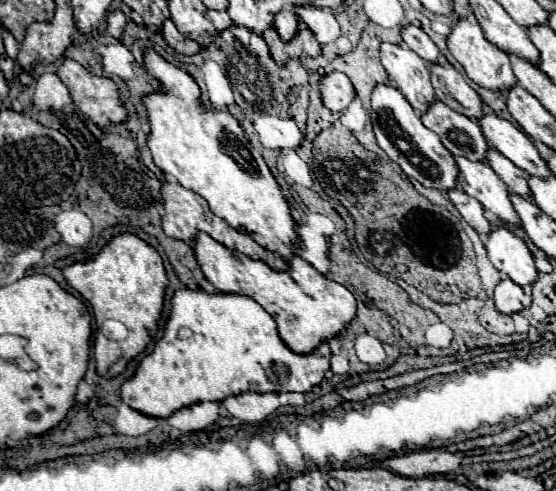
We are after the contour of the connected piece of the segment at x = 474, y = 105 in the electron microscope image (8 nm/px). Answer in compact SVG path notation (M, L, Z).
M441 62L441 64L429 64L431 72L431 84L435 88L437 100L445 102L449 108L477 120L483 116L483 104L479 94L465 82L461 72L457 72L453 66Z

